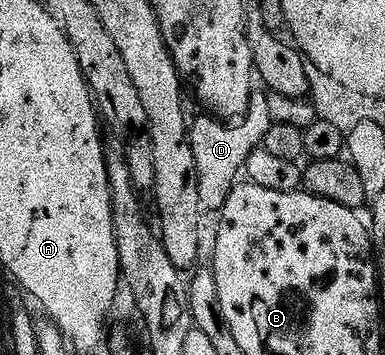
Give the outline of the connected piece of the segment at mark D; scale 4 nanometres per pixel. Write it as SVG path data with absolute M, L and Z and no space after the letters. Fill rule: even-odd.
M254 100L237 124L227 124L213 116L201 117L189 123L192 156L196 156L196 176L200 176L200 204L203 211L221 212L224 204L228 204L228 196L232 196L232 188L238 185L240 175L245 171L248 156L266 141L272 124L270 113L264 100Z

